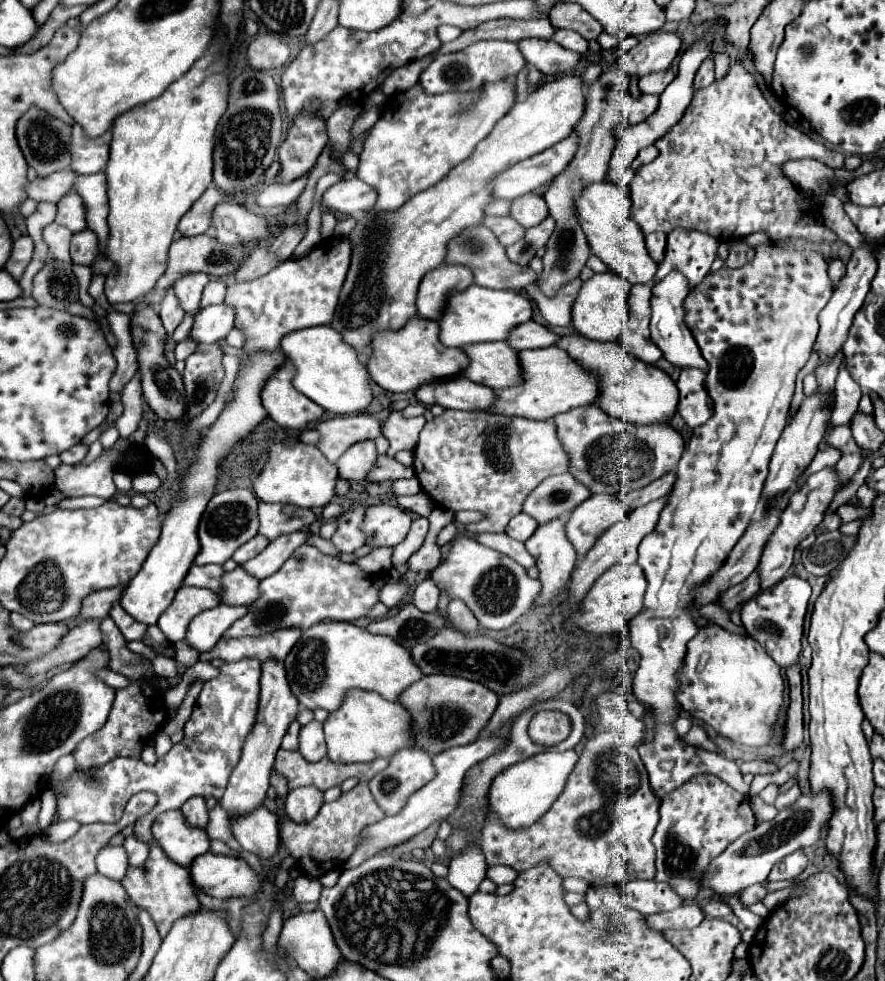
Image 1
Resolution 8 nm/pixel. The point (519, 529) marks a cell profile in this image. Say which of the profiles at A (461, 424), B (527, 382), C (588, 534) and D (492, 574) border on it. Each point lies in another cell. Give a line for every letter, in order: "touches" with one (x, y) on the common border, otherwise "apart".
A: touches (510, 520)
B: apart
C: apart
D: apart

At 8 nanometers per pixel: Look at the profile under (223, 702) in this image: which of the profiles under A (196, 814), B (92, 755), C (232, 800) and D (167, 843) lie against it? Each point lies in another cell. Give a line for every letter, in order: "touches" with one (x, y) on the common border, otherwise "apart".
A: touches (192, 797)
B: touches (108, 762)
C: touches (248, 734)
D: touches (154, 820)

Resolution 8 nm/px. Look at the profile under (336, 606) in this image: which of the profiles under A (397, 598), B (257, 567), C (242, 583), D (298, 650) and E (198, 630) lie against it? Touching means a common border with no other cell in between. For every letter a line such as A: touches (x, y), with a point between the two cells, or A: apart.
A: touches (379, 591)
B: touches (284, 562)
C: touches (260, 594)
D: touches (331, 620)
E: touches (237, 619)

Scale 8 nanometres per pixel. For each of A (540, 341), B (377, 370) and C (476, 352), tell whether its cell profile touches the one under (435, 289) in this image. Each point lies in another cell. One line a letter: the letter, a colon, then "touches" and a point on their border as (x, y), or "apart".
A: apart
B: touches (427, 317)
C: apart

